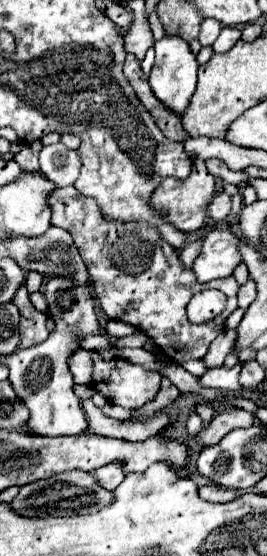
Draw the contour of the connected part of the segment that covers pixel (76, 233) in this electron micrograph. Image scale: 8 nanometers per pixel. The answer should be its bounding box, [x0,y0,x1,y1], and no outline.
[49,186,239,364]

